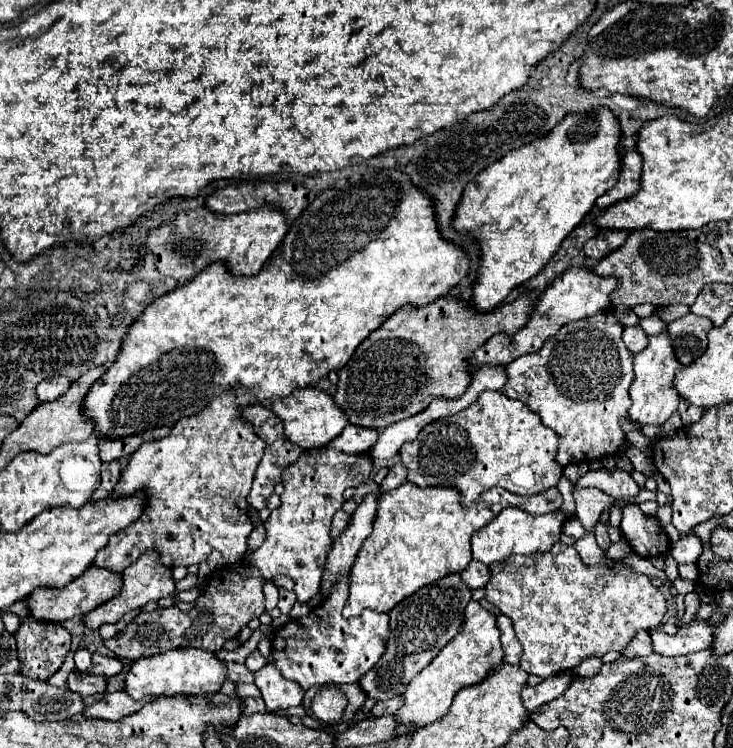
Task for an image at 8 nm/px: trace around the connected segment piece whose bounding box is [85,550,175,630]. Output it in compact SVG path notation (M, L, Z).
M147 550L135 564L131 564L121 574L123 574L123 588L121 588L121 592L115 598L107 600L103 606L97 606L95 610L91 610L89 614L85 614L85 624L87 624L89 630L99 630L99 626L105 624L105 622L117 622L127 612L137 610L137 608L145 606L147 602L151 602L151 600L155 602L159 598L175 596L175 580L171 576L171 568L167 568L165 564L161 564L159 554L155 550Z

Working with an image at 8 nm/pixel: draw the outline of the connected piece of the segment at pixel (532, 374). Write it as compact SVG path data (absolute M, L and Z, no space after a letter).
M611 312L595 314L591 318L569 322L559 330L559 334L547 338L545 346L537 350L535 354L523 354L523 358L517 358L507 366L507 386L503 388L503 394L509 398L517 398L525 402L535 414L541 416L543 424L553 428L559 434L559 452L557 462L561 466L567 466L571 462L591 462L591 460L603 460L605 456L613 456L627 444L627 434L621 428L621 420L629 422L629 406L631 396L629 388L633 384L633 360L635 354L623 344L621 340L623 326L613 318Z

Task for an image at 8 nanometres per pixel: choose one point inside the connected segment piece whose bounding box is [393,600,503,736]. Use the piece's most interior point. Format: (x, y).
(466, 660)

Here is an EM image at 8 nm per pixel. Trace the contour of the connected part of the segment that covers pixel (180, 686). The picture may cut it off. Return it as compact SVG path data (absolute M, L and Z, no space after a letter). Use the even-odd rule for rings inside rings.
M175 648L151 658L139 658L127 672L125 690L133 700L145 694L173 696L173 694L215 694L227 680L227 662L219 660L215 652L203 648Z

